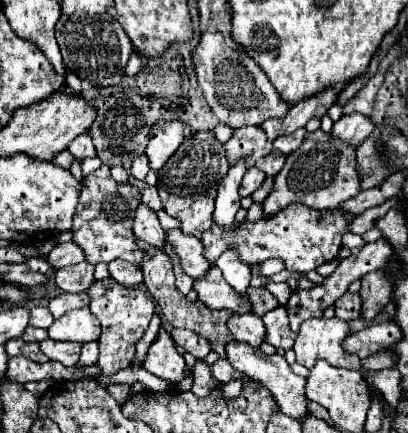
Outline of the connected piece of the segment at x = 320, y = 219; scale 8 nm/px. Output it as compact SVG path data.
M286 206L280 210L280 214L274 214L272 218L260 218L256 222L240 222L236 230L220 230L220 226L212 226L208 232L202 234L204 244L204 258L210 262L216 262L228 246L238 252L240 262L246 266L256 266L262 260L268 258L280 258L284 262L286 270L298 270L298 272L312 272L318 266L336 260L340 248L342 248L342 236L348 232L348 222L352 222L354 216L348 212L336 208L336 210L312 210L308 206Z

